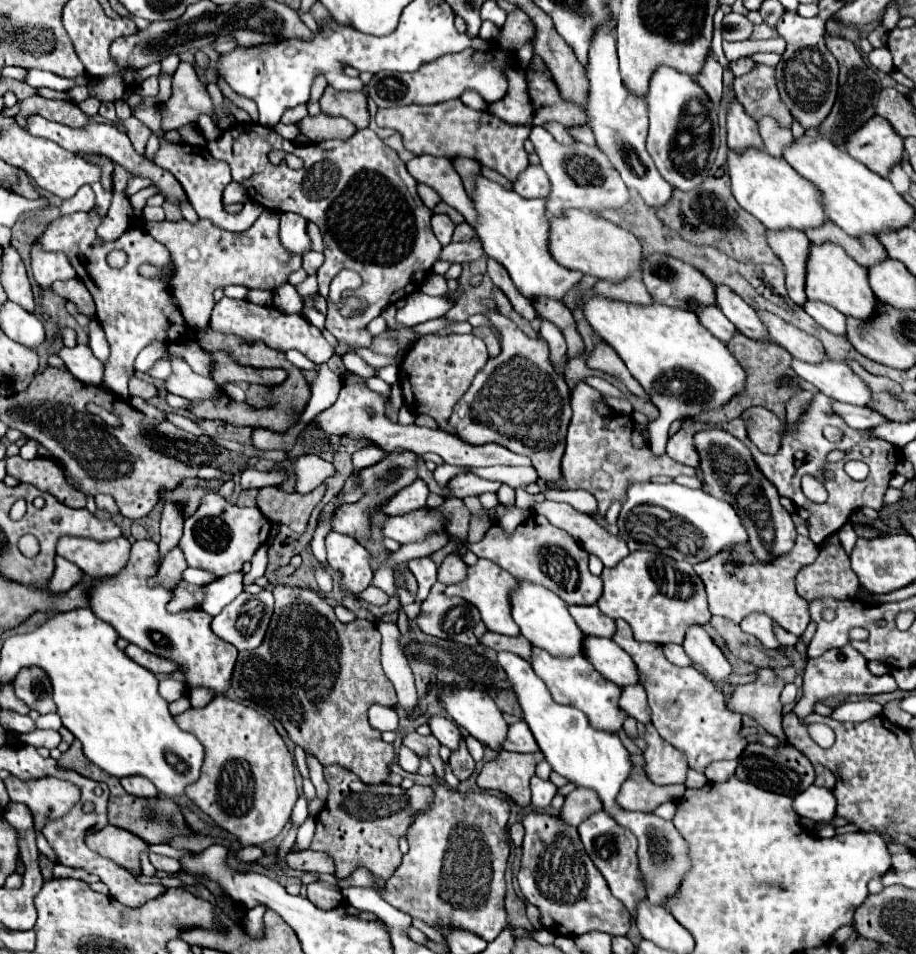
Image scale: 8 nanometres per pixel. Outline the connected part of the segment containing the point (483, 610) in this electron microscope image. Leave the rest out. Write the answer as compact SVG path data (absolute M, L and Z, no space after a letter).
M478 559L476 565L468 567L466 581L446 587L446 595L450 597L458 595L470 601L480 611L482 621L490 631L502 633L502 635L518 635L518 625L514 625L514 619L510 617L510 591L512 589L516 589L516 581L510 573L506 573L502 567L498 567L496 563L488 559Z

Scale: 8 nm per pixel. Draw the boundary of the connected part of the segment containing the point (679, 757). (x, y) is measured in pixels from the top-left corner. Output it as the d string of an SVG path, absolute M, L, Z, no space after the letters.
M652 723L646 725L644 741L648 745L642 751L644 761L646 761L644 763L646 777L656 785L684 783L686 771L688 771L684 753L680 753L678 749L674 749L666 741L662 741L662 737L658 737L658 731L654 729Z

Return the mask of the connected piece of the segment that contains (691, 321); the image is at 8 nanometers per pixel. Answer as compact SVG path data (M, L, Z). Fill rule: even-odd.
M592 295L584 301L582 305L584 317L588 319L588 323L592 325L592 329L606 341L610 343L610 347L614 347L614 351L620 355L620 359L626 363L628 371L632 373L632 377L642 383L642 387L646 389L646 393L650 395L652 403L658 407L660 411L660 419L656 419L654 423L650 423L650 447L652 453L656 457L666 453L666 441L658 441L656 437L664 437L662 433L668 431L670 423L676 419L682 419L686 415L696 417L702 409L712 409L712 407L720 407L724 405L730 397L734 397L734 393L742 391L742 383L746 381L746 373L744 369L734 361L732 353L726 349L726 345L716 339L708 329L704 329L698 321L698 317L692 311L686 309L676 309L676 307L666 307L666 305L634 305L634 303L626 303L626 301L616 301L616 299L608 299L608 297L600 297L600 295Z

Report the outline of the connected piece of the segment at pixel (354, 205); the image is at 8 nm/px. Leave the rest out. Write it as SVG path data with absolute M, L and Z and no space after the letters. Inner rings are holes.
M258 123L234 125L224 131L220 139L208 143L208 151L214 159L230 165L232 179L246 187L252 201L278 213L298 213L320 227L324 239L324 263L318 269L320 295L328 299L328 287L342 269L352 269L362 277L356 295L370 303L366 323L358 319L348 321L338 313L342 299L338 303L328 299L326 329L338 339L338 357L360 347L368 349L374 341L366 329L368 323L378 317L386 305L418 291L442 249L430 227L432 211L418 199L416 181L396 151L384 145L372 129L356 131L350 141L300 145L274 135L270 127ZM272 149L284 149L302 157L304 169L292 171L286 165L274 167L268 161Z

